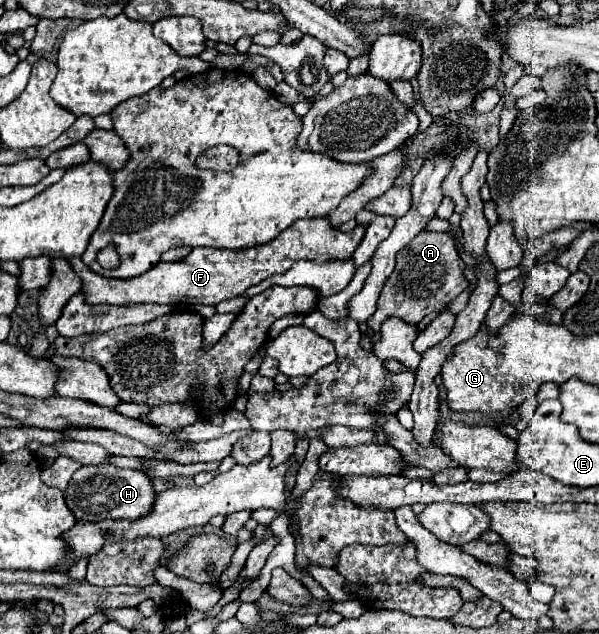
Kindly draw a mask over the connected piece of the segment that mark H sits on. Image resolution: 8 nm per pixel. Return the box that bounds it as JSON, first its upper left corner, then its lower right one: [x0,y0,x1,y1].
[65,465,155,521]

